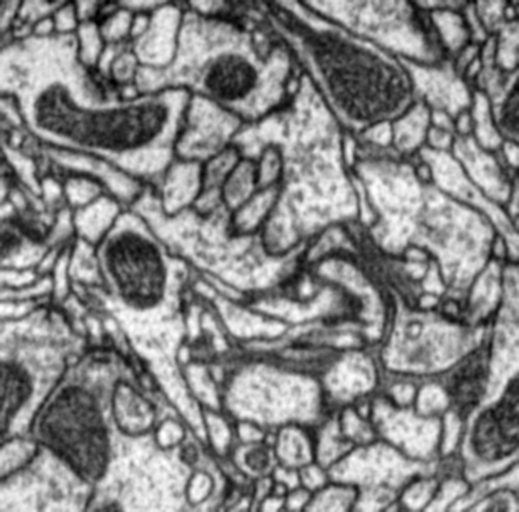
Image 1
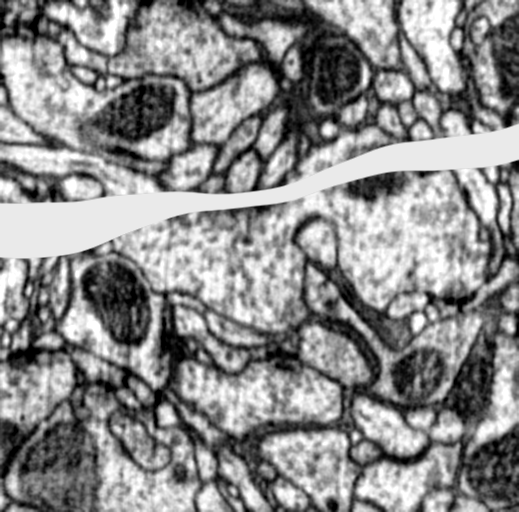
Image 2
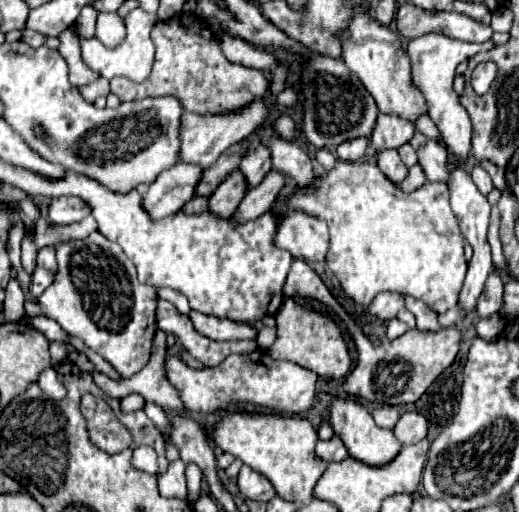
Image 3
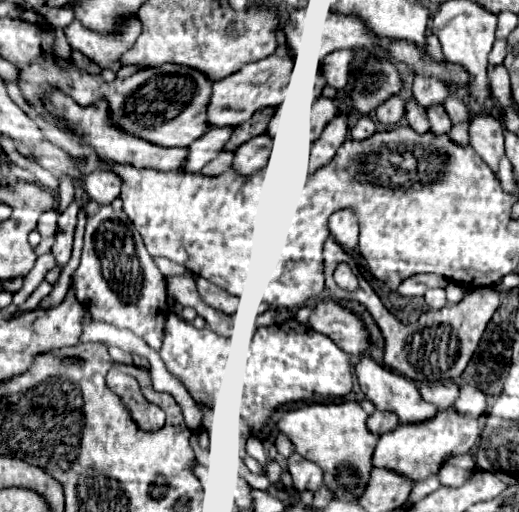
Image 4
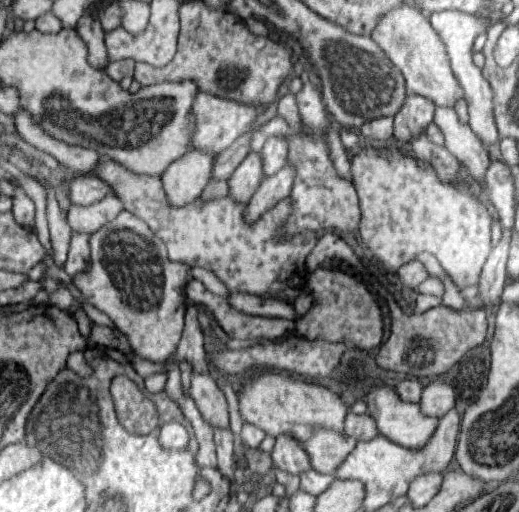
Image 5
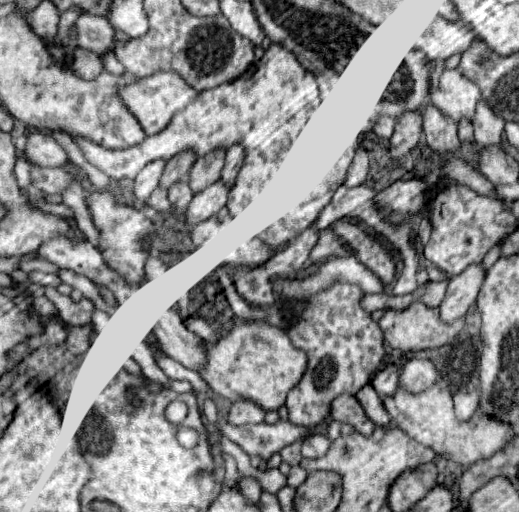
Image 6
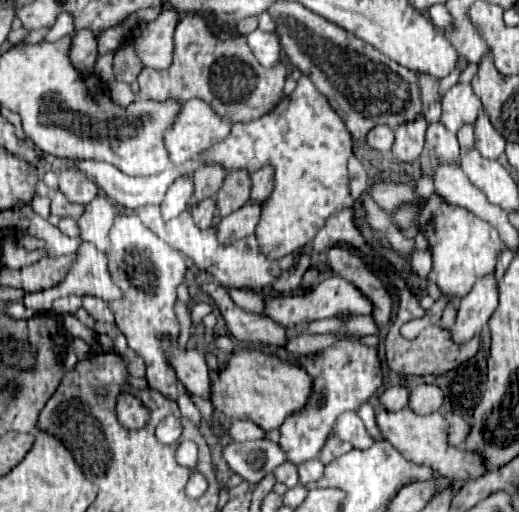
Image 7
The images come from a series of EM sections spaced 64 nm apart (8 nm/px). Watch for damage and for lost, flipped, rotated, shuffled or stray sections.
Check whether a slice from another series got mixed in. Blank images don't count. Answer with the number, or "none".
none

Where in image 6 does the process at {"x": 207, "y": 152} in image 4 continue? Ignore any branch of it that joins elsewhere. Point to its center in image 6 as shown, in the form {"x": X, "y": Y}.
{"x": 145, "y": 183}

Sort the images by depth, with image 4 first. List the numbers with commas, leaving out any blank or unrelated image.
4, 2, 3, 5, 1, 7, 6

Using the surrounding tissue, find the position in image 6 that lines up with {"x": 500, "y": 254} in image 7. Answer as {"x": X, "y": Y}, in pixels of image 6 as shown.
{"x": 497, "y": 230}

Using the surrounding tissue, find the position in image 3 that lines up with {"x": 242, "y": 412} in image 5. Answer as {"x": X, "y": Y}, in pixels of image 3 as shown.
{"x": 210, "y": 435}

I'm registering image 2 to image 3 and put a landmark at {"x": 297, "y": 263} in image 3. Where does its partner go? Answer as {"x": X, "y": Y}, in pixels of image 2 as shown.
{"x": 313, "y": 265}

